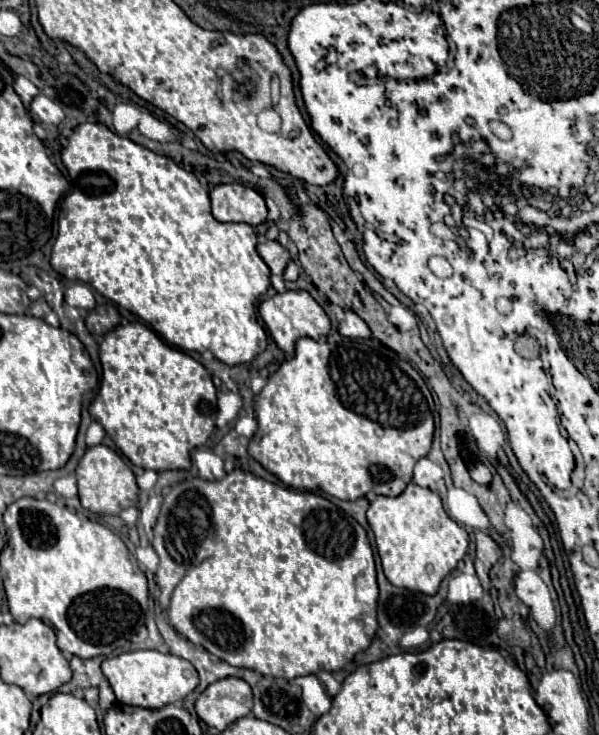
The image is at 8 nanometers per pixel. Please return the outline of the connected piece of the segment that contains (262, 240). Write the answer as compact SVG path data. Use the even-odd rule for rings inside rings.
M258 236L257 252L264 258L264 262L268 264L268 268L272 270L272 274L282 274L290 254L286 248L282 248L278 242L266 240L265 236Z

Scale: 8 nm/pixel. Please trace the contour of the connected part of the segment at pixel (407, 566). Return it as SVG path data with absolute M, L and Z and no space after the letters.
M414 482L400 496L378 496L370 502L366 516L376 538L384 574L394 586L436 594L442 578L456 568L468 550L468 532L446 514L440 496Z

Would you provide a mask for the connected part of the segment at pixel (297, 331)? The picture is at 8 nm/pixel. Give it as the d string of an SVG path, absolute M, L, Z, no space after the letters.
M286 290L284 294L276 294L272 298L266 298L258 306L258 312L260 312L264 324L268 326L268 332L274 338L274 342L278 344L278 348L290 356L294 354L294 344L298 338L308 336L308 338L318 340L318 338L326 336L332 328L330 316L322 310L322 306L306 290Z

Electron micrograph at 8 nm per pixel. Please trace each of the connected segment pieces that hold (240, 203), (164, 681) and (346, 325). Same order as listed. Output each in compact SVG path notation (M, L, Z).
M220 184L210 190L212 214L220 222L246 222L258 226L266 220L264 196L242 184Z
M136 650L106 658L102 662L102 672L118 702L140 708L164 708L166 704L180 702L198 686L198 672L188 660L174 654L162 654L158 650Z
M346 310L346 320L340 324L338 330L342 336L348 336L348 338L370 338L372 336L368 324L352 310Z

